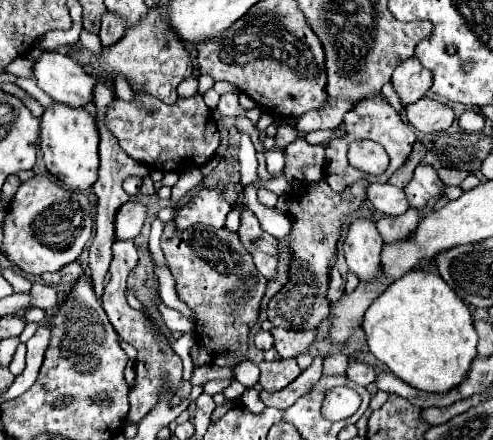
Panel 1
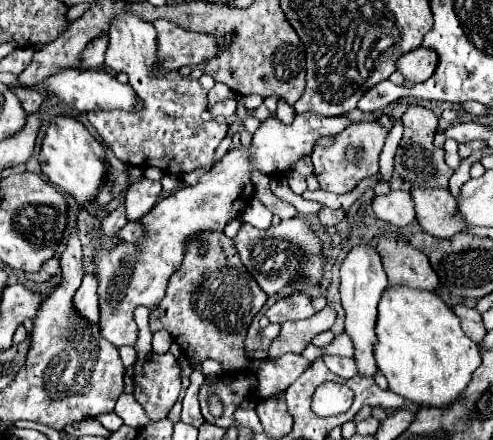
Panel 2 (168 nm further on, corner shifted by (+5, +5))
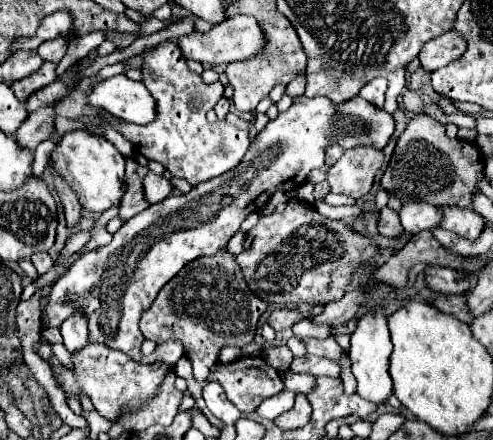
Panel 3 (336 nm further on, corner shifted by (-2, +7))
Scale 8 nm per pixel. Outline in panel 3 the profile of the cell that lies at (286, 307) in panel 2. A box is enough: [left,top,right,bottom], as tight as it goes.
[267,309,303,331]

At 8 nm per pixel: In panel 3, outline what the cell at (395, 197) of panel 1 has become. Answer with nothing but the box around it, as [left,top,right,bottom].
[399,201,441,235]

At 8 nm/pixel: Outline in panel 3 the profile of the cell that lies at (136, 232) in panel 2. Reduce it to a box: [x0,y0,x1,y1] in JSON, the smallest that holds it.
[81,211,113,251]

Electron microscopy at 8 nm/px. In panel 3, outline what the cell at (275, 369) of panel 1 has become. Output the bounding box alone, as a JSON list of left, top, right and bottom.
[289,355,339,377]

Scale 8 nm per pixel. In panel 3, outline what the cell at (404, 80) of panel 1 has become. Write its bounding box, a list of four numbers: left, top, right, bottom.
[419,31,467,73]

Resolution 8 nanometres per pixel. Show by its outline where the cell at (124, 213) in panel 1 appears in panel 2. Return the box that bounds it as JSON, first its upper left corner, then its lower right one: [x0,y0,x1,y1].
[126,179,162,221]

